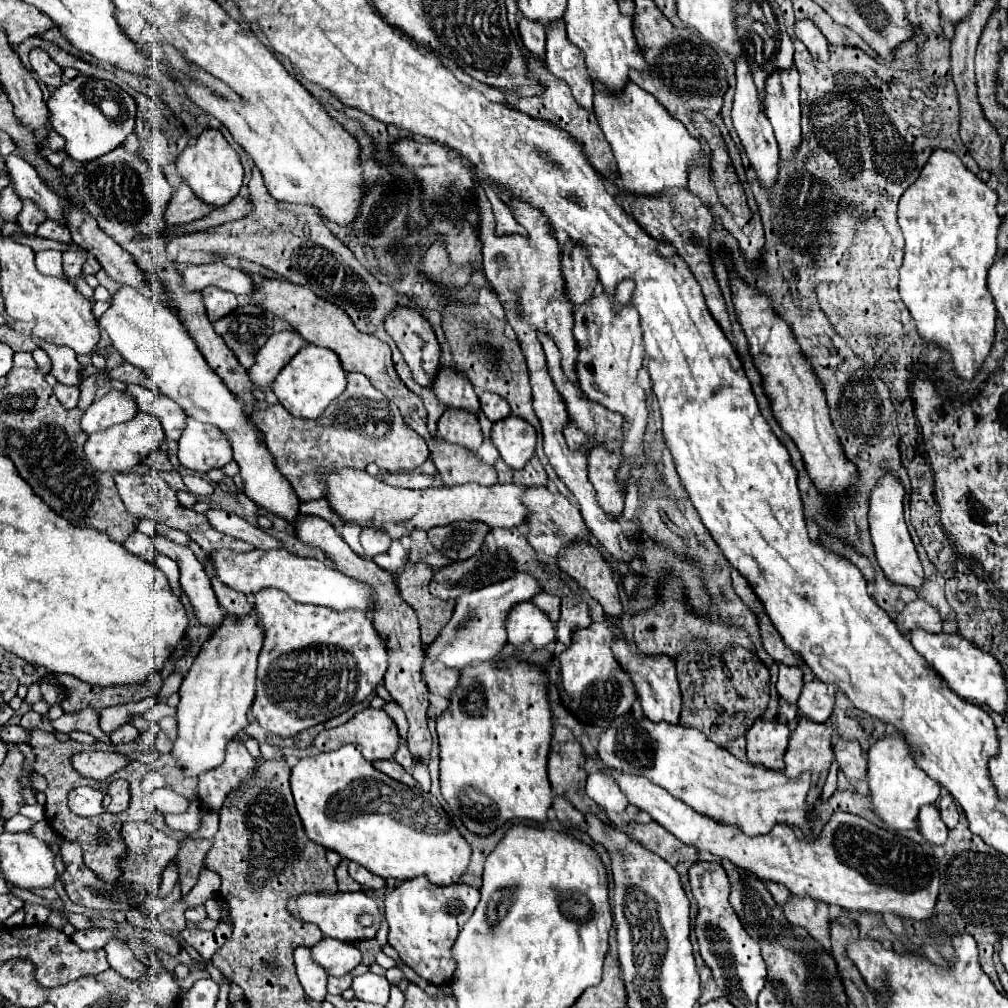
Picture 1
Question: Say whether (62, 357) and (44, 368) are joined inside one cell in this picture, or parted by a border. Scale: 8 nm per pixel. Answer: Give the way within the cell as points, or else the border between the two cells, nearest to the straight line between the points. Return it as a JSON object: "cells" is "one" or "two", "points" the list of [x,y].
{"cells":"two","points":[[39,347],[45,350],[45,352],[47,352],[47,354],[49,355],[49,358],[51,359],[51,372]]}

